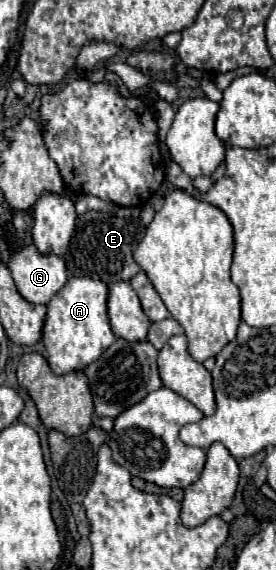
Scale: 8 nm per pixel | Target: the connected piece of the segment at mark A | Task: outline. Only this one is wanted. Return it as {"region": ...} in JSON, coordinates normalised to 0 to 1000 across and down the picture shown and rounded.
{"region":[[[326,486],[246,489],[239,500],[181,525],[152,574],[152,602],[167,609],[167,633],[188,654],[239,658],[254,651],[312,647],[420,598],[384,553],[384,525],[391,500]]]}

